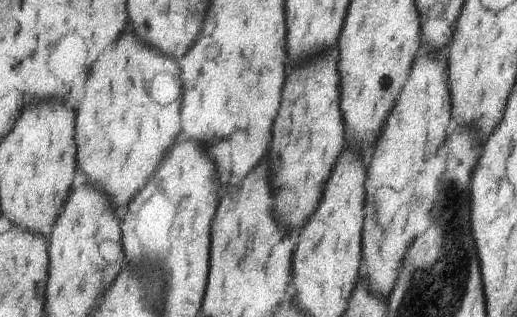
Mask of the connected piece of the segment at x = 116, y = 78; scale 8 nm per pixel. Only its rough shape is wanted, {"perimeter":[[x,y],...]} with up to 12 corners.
{"perimeter":[[131,32],[79,106],[79,166],[126,206],[182,132],[149,84],[182,74]]}

